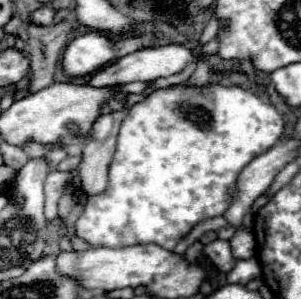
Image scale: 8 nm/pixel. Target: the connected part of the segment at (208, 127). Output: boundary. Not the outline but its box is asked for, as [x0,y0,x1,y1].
[76,84,284,250]

